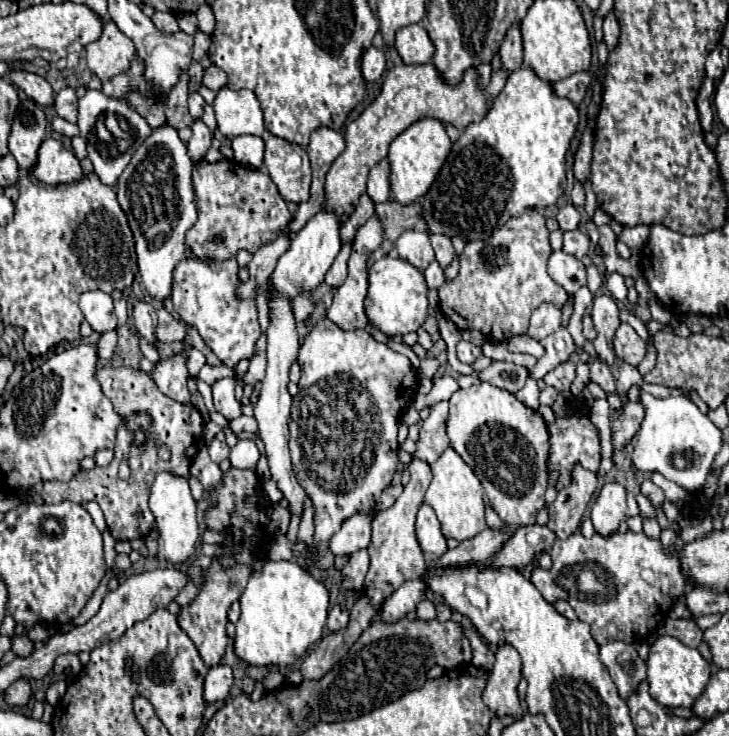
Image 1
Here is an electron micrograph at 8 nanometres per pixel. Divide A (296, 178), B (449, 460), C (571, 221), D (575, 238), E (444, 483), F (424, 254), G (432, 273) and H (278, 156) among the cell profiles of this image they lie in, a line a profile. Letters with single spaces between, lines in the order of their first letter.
A H
B E
C
D
F
G

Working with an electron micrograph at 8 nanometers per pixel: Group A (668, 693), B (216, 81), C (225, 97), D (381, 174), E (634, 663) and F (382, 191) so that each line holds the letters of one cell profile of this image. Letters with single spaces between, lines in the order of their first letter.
A
B
C
D F
E

